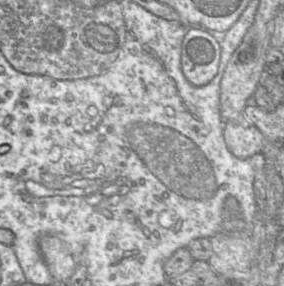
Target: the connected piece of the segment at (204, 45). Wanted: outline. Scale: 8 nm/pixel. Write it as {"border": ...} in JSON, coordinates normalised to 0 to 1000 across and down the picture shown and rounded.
{"border":[[[658,91],[637,157],[637,241],[687,304],[732,294],[764,259],[775,133],[697,91]]]}

